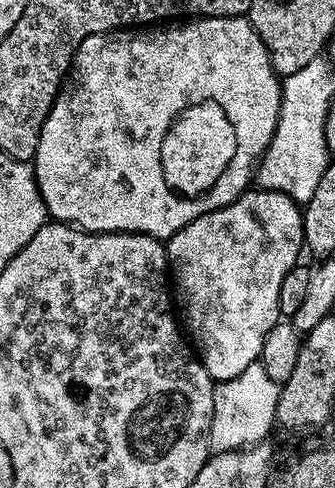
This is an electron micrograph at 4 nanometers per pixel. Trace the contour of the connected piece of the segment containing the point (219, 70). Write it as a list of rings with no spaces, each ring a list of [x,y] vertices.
[[[248,17],[193,18],[180,24],[161,24],[156,28],[122,28],[107,34],[92,34],[73,53],[73,64],[51,104],[39,132],[39,144],[31,163],[33,178],[41,193],[45,213],[52,221],[65,222],[92,234],[146,234],[167,240],[191,220],[231,204],[250,189],[255,167],[271,144],[279,120],[282,79],[273,70],[263,40],[253,31]]]

